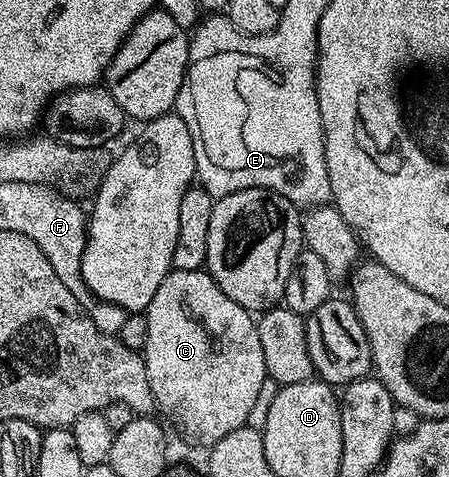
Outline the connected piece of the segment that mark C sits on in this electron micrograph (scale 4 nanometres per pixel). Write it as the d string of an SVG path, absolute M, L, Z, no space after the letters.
M173 269L162 285L158 285L158 293L154 293L150 301L146 318L146 345L142 354L152 396L161 411L159 414L169 415L186 438L205 445L222 441L226 433L234 433L234 429L245 426L250 409L254 409L254 401L258 401L262 381L269 378L253 312L238 305L238 301L230 301L207 270Z

